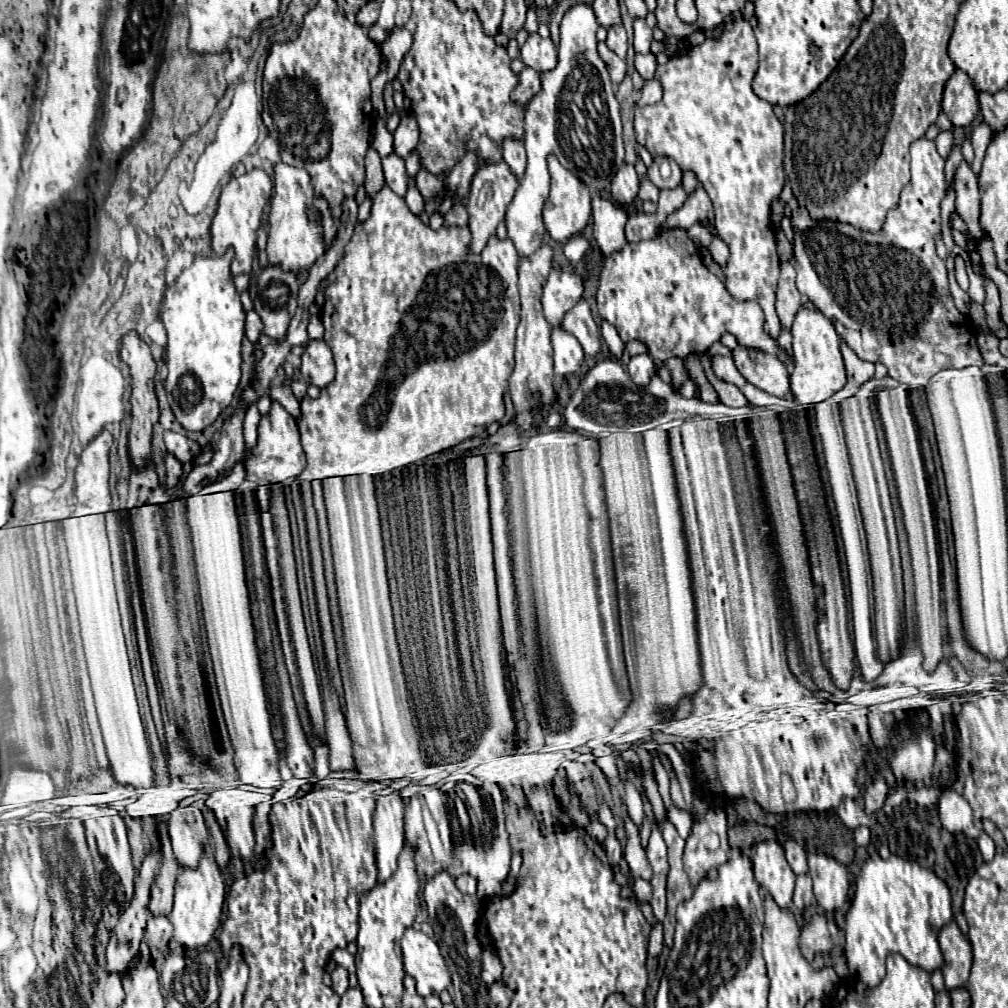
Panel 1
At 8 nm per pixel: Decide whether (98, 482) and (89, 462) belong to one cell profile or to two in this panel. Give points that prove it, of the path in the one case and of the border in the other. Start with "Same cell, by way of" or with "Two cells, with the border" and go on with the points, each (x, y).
Same cell, by way of (99, 479)

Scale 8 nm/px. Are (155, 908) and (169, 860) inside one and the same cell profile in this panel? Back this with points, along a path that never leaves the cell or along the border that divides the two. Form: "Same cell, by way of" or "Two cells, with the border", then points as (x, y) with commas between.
Same cell, by way of (162, 905)

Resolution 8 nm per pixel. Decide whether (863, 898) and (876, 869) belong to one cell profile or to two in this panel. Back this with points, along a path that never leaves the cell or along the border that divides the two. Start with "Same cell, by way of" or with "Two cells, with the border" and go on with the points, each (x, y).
Same cell, by way of (869, 884)

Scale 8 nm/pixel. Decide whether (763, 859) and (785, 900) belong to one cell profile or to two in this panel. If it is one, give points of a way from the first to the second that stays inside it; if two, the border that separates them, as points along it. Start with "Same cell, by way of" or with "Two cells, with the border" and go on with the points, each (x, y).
Same cell, by way of (770, 884)

